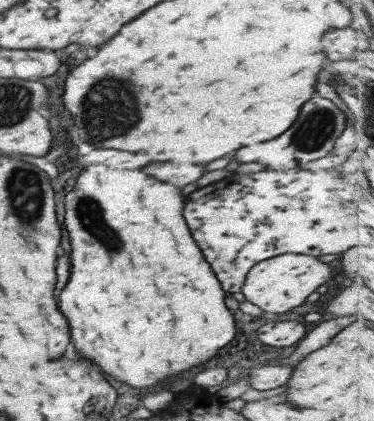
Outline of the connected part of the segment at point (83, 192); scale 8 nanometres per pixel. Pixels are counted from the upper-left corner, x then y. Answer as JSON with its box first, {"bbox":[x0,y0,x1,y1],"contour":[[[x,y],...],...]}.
{"bbox":[59,167,237,390],"contour":[[[87,167],[81,169],[76,180],[76,184],[72,187],[72,191],[68,192],[65,197],[65,226],[69,231],[69,242],[71,243],[71,276],[69,282],[65,284],[65,288],[61,290],[61,300],[59,300],[59,308],[65,314],[65,318],[69,320],[71,326],[71,338],[81,354],[81,358],[87,358],[95,364],[95,368],[99,372],[111,374],[121,382],[127,382],[133,388],[139,390],[149,390],[155,388],[153,384],[157,382],[165,382],[167,376],[177,376],[183,374],[185,368],[191,366],[199,366],[203,362],[207,362],[211,356],[218,354],[219,349],[227,346],[237,332],[237,324],[233,319],[233,314],[227,310],[225,306],[225,292],[219,286],[219,280],[215,278],[211,266],[207,264],[207,260],[203,258],[201,250],[197,248],[197,244],[191,238],[191,232],[187,228],[187,222],[183,218],[183,194],[177,186],[167,184],[167,182],[159,182],[153,178],[147,178],[147,168],[141,170],[113,170],[113,168],[97,168],[97,172],[93,172],[95,168]]]}

